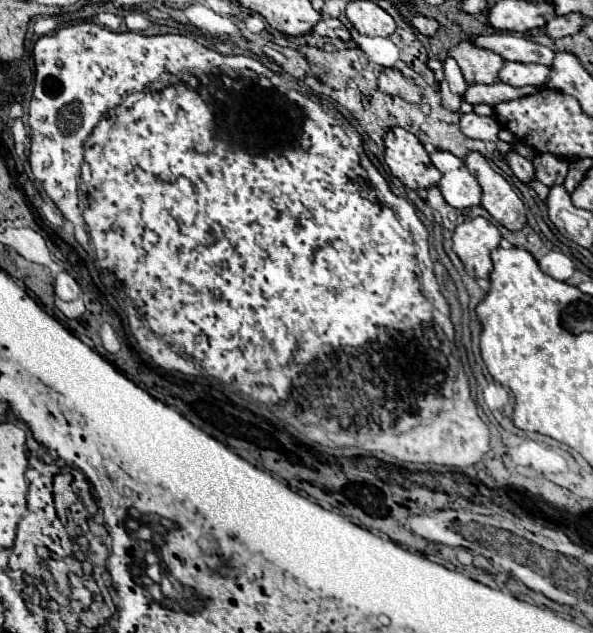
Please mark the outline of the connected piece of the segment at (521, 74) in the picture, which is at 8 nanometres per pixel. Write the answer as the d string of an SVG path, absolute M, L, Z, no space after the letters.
M505 62L499 72L499 80L511 86L541 86L549 78L549 68L541 64Z

